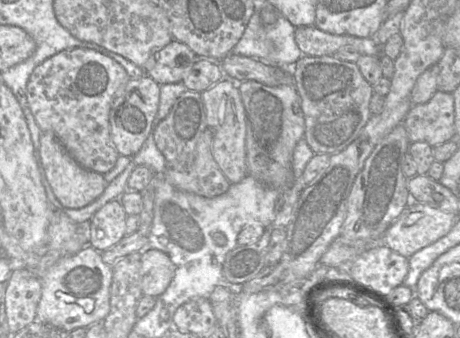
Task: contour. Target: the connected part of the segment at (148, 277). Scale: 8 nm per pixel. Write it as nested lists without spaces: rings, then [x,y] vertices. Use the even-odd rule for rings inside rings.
[[[148,246],[141,252],[140,288],[143,295],[157,298],[163,294],[175,275],[170,257]]]

